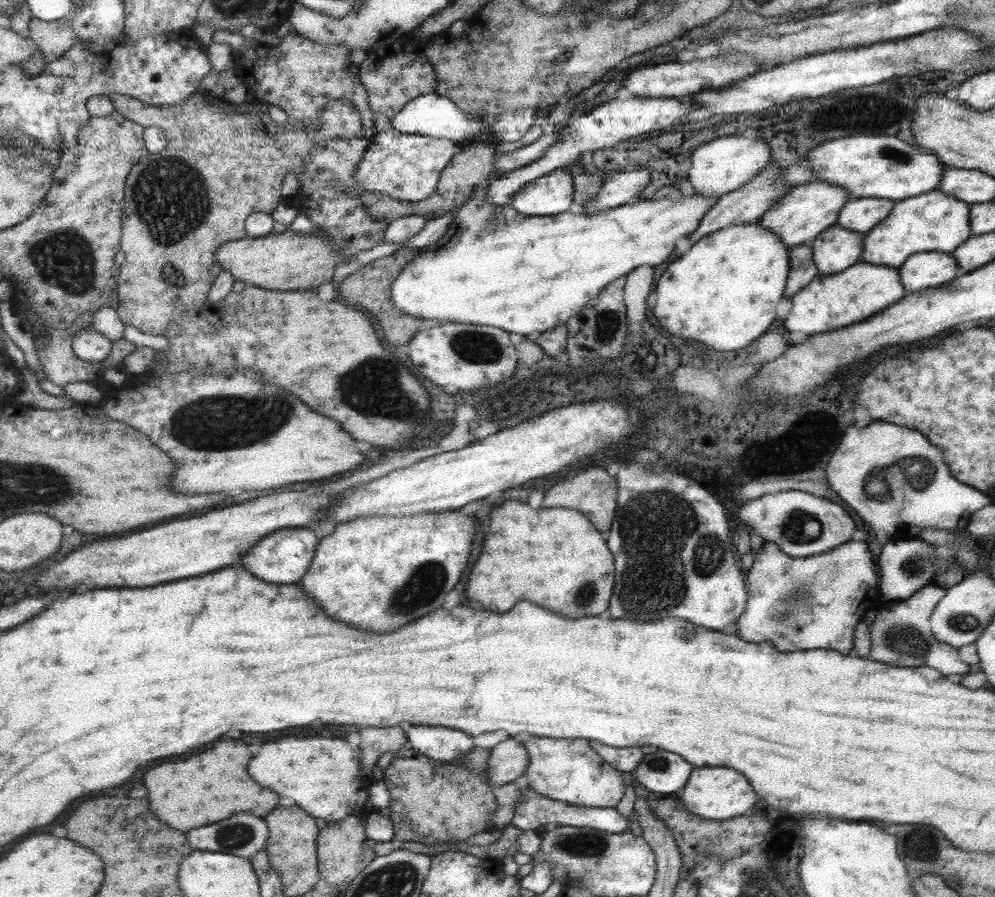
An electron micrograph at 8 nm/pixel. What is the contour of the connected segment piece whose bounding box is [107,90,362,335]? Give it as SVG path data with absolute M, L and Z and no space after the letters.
M208 91L194 92L182 106L167 108L143 104L128 94L109 92L107 97L113 102L115 111L143 128L160 128L167 141L163 150L148 152L135 163L126 180L126 202L123 204L121 251L126 259L120 266L120 306L116 309L125 325L145 334L165 334L177 312L199 308L206 302L216 276L223 271L216 260L217 248L246 236L247 215L252 212L270 214L280 205L284 178L294 172L299 180L304 171L303 161L310 151L328 140L361 140L362 136L360 114L356 106L343 97L323 105L316 128L298 131L294 123L286 120L279 132L249 101L235 106Z

